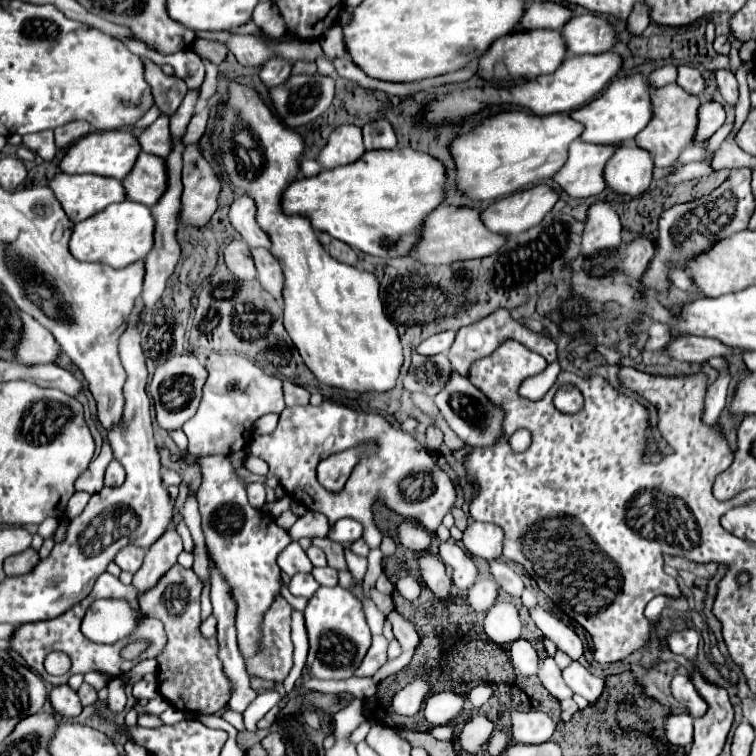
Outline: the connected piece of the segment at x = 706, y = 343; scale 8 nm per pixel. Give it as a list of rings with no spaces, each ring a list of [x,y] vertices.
[[[676,337],[668,347],[670,357],[680,361],[708,361],[710,357],[734,357],[742,355],[742,349],[734,349],[728,345],[722,345],[720,341],[714,341],[712,337]]]

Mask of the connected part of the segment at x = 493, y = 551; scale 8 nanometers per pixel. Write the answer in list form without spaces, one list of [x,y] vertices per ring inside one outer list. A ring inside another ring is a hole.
[[[470,521],[462,535],[462,545],[472,557],[482,557],[492,561],[502,555],[502,539],[504,535],[498,525]]]

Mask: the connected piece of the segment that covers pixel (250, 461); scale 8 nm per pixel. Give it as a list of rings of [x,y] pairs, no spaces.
[[[249,455],[248,459],[245,459],[245,467],[253,474],[266,476],[269,467],[265,461],[262,459]]]

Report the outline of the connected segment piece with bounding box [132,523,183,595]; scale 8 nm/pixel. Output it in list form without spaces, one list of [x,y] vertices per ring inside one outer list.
[[[170,523],[170,529],[146,551],[142,567],[136,571],[132,585],[136,587],[138,595],[146,589],[154,587],[156,581],[176,563],[176,557],[183,551],[183,542],[176,533],[176,525]]]

